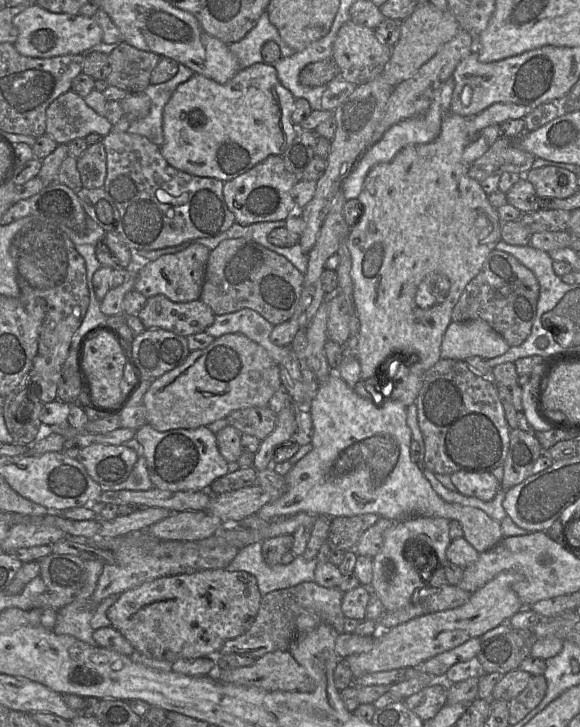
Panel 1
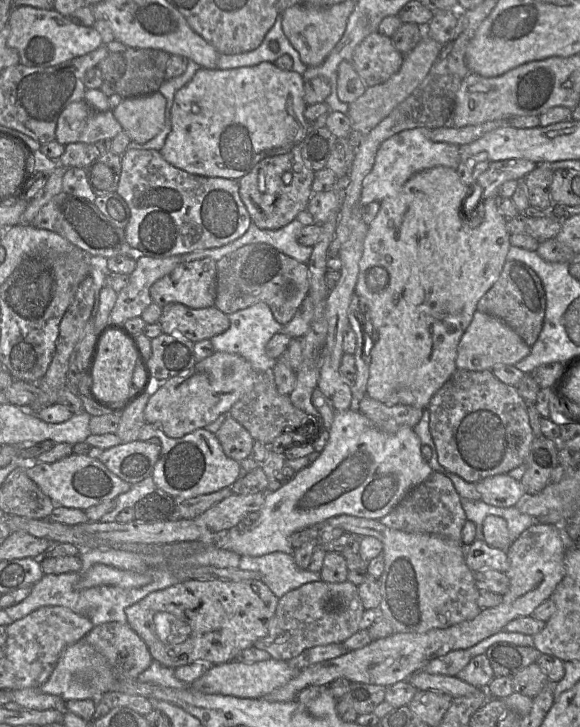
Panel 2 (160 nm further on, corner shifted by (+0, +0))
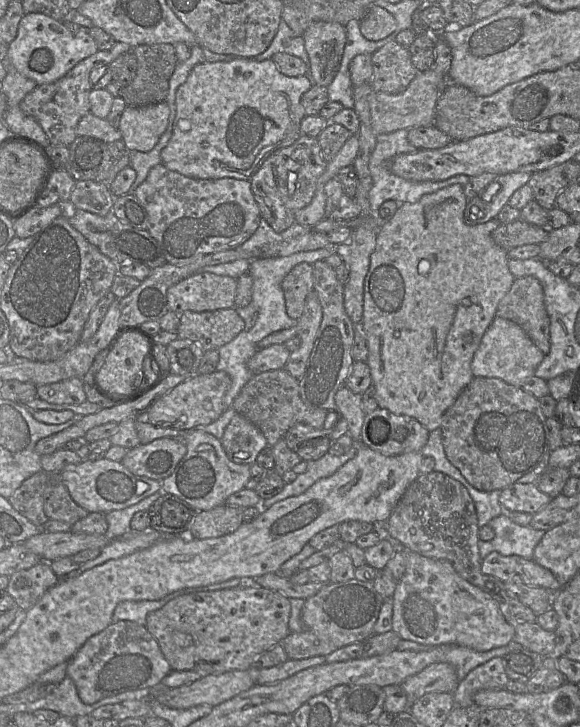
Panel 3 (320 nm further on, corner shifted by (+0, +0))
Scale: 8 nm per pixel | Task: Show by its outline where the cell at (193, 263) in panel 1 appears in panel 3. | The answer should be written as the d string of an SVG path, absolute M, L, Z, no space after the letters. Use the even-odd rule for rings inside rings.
M199 272L179 281L167 291L169 310L177 314L186 311L205 312L235 307L236 279L209 272Z

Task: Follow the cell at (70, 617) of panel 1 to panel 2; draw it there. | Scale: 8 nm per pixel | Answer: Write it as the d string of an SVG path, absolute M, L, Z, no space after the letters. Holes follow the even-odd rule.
M85 639L69 645L61 653L56 666L39 689L41 692L68 700L98 700L103 694L114 691L114 683L118 678L114 674L106 658L97 652Z

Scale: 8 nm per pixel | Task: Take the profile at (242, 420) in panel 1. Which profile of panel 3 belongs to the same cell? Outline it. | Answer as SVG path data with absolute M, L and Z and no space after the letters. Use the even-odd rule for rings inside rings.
M284 368L254 374L241 389L232 408L261 430L269 447L274 446L297 423L315 429L324 427L329 413L334 411L307 405L301 398L299 380Z

